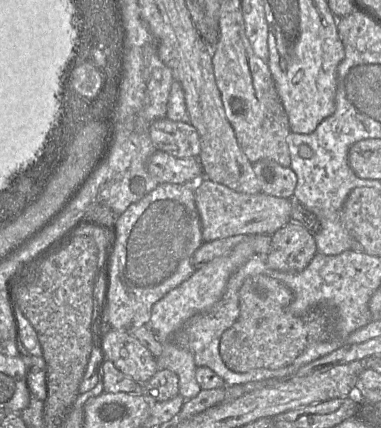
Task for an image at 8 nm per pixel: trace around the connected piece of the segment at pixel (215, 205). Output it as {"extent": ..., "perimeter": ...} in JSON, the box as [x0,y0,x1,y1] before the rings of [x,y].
{"extent":[194,178,291,242],"perimeter":[[[200,178],[194,185],[195,199],[201,219],[204,242],[236,235],[270,235],[291,221],[291,200],[264,193],[236,192],[208,178]]]}

